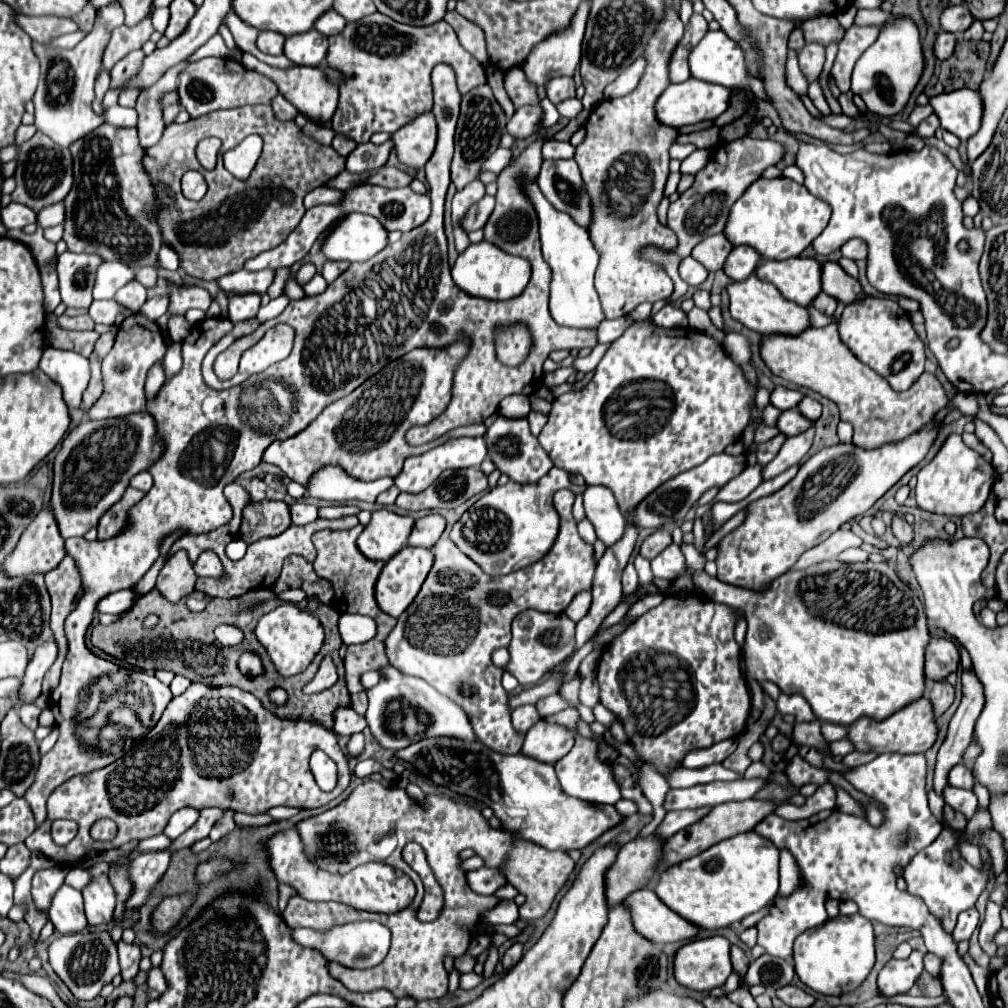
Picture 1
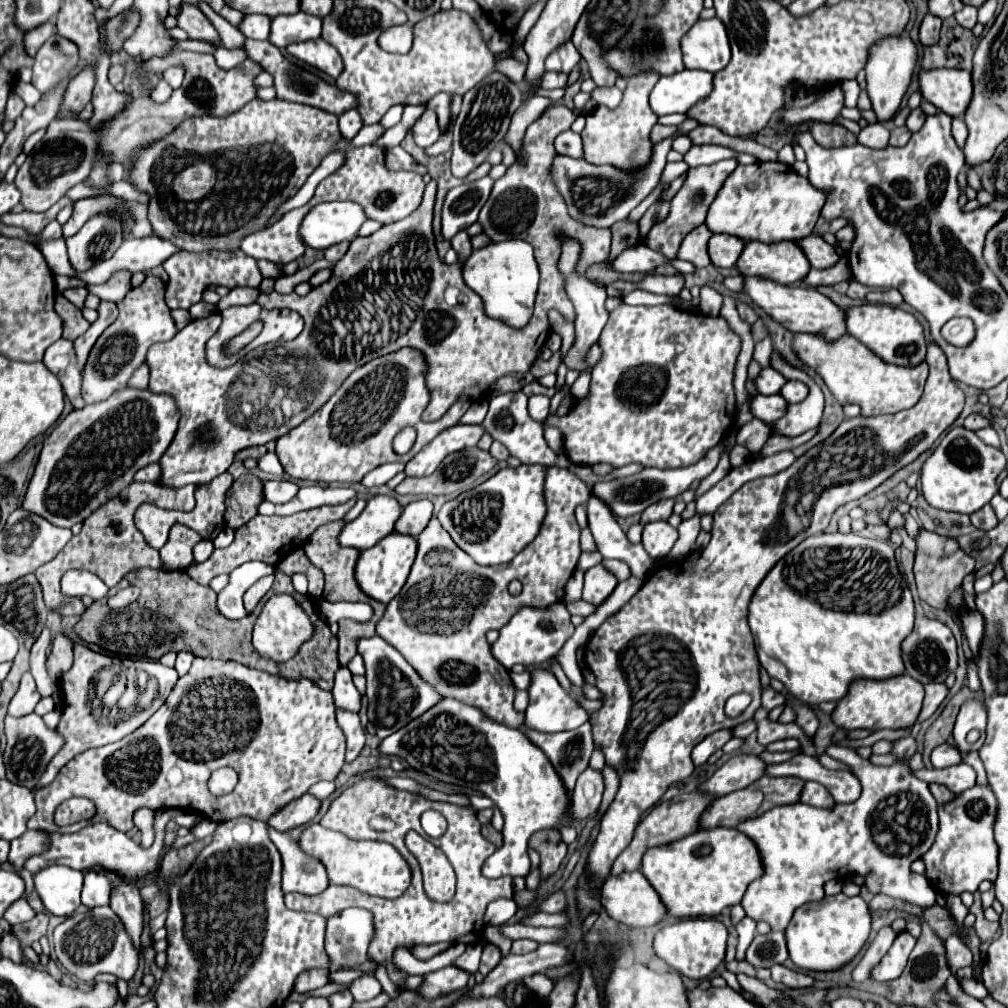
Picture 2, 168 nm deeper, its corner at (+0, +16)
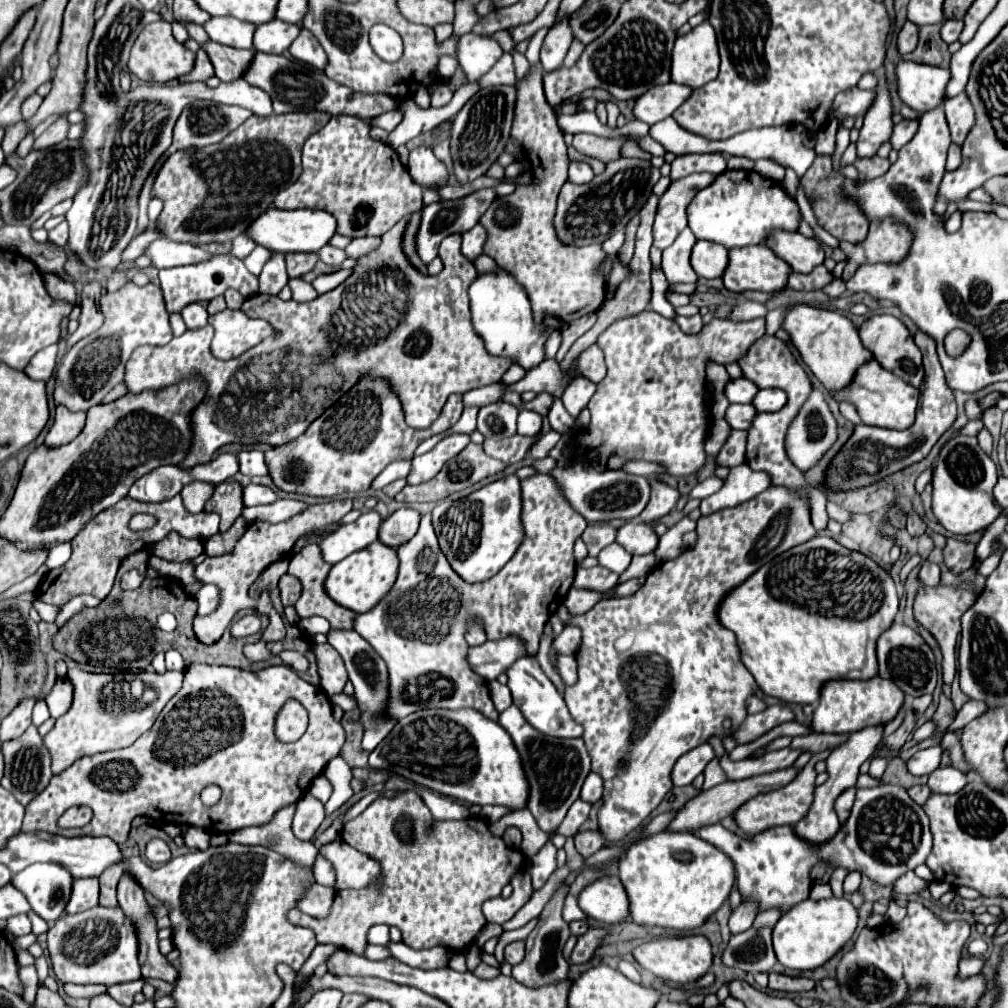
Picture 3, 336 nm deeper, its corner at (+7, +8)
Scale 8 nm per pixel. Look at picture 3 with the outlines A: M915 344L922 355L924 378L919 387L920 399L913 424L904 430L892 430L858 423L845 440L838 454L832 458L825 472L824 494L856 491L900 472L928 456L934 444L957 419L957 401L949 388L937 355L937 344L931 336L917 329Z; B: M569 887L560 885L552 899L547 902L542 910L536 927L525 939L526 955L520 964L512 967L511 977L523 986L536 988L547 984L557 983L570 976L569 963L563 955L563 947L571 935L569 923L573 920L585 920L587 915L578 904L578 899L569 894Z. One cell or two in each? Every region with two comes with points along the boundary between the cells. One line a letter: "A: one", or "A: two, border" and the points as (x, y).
A: one
B: two, border (568, 894), (563, 899), (561, 909), (561, 916), (568, 923)

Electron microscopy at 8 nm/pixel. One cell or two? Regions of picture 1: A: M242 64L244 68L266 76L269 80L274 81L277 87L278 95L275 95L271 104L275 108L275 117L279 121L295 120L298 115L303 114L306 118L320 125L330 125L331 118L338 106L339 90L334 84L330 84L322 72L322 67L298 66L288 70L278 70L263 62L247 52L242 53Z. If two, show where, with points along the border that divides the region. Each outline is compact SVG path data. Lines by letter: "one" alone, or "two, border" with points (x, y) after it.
A: two, border (278, 95), (282, 95), (300, 113)

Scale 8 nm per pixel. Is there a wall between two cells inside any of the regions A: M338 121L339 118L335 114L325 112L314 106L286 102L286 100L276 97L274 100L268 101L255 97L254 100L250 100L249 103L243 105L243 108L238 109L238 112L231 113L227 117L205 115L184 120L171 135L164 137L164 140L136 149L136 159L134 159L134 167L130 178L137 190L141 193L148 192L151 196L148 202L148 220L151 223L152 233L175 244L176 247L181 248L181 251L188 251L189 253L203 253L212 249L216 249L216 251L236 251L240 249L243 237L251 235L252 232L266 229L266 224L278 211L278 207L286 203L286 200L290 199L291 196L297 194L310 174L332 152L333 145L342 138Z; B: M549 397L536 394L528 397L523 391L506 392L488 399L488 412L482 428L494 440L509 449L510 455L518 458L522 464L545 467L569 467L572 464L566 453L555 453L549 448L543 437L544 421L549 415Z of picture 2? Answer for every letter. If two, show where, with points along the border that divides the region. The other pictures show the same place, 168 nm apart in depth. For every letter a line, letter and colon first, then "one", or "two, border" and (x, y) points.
A: one
B: two, border (528, 397), (528, 413), (536, 421), (543, 423)

